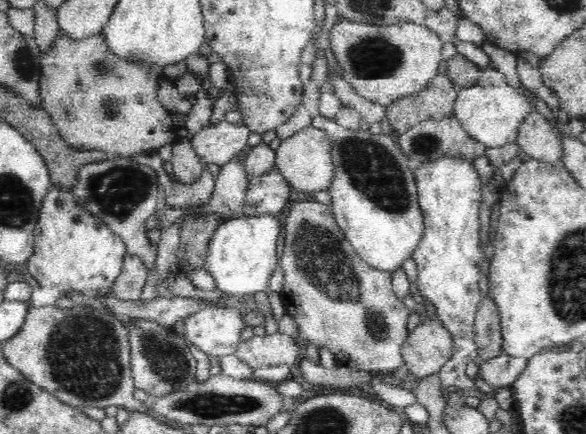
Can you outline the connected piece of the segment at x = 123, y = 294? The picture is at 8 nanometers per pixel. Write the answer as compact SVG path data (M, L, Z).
M126 254L123 259L122 271L114 280L112 293L118 299L126 301L140 300L144 291L148 270L137 255Z

